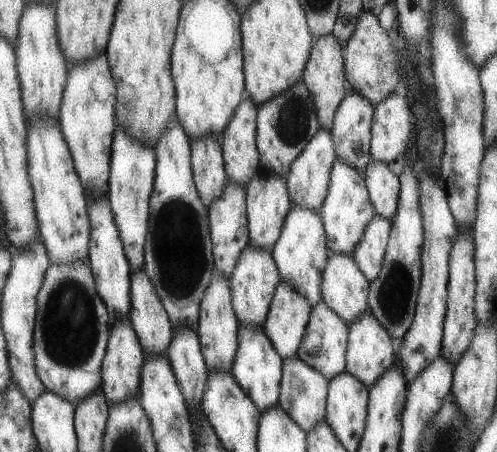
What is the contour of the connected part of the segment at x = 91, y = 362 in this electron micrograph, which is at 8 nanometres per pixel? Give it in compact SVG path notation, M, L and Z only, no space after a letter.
M87 263L48 265L35 298L32 333L34 368L48 392L78 404L100 389L100 366L105 355L110 320L104 302L94 288Z

